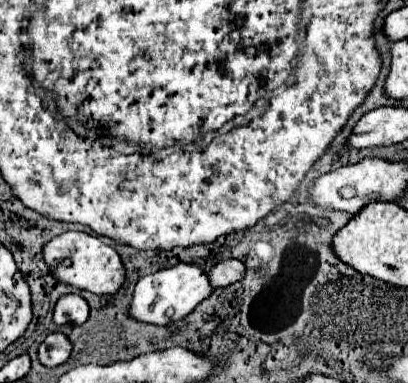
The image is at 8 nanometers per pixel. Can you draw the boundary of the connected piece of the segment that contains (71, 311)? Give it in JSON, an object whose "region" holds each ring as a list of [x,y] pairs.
{"region":[[[79,294],[61,296],[53,310],[55,324],[83,324],[89,316],[89,306]]]}

